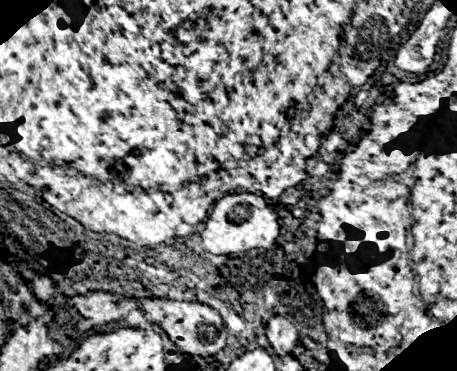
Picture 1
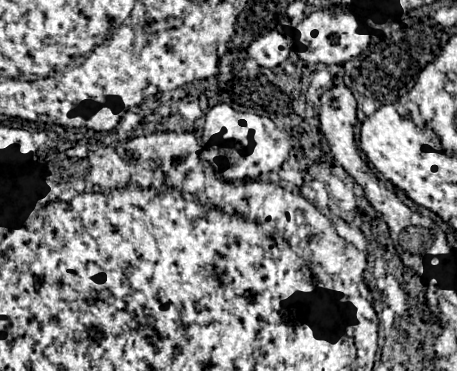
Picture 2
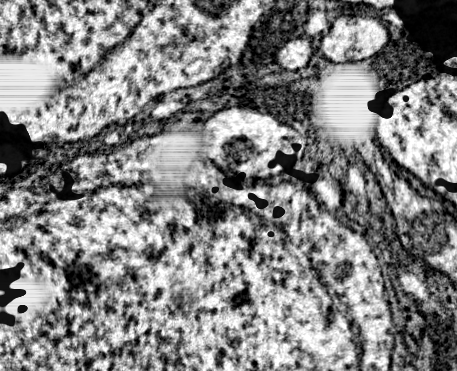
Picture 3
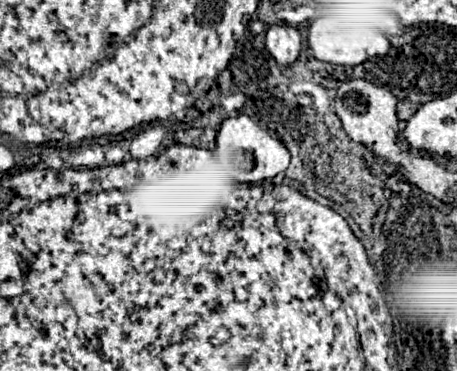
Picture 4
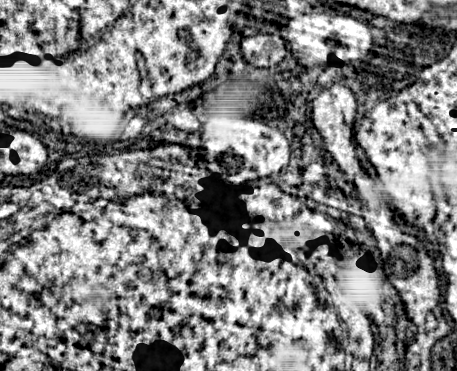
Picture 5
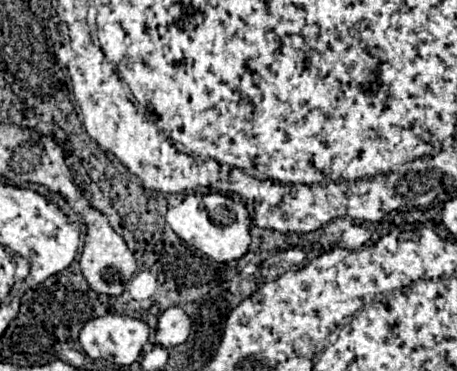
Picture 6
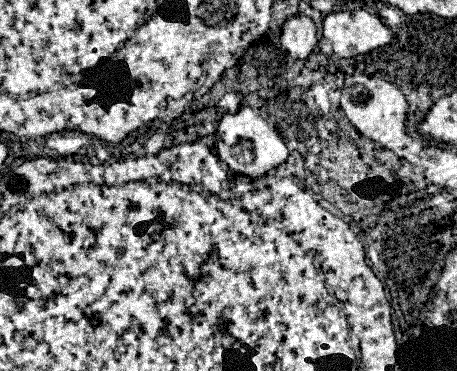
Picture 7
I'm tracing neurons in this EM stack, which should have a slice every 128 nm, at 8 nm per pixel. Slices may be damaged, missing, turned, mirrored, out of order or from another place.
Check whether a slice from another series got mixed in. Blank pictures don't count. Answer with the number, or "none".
none

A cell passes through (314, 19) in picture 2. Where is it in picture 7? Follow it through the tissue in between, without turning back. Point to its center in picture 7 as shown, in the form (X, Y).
(355, 33)

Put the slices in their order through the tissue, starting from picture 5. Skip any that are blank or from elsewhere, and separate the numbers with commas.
5, 2, 3, 6, 1, 4, 7

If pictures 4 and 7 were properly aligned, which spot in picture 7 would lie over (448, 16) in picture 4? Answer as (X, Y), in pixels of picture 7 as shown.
(444, 7)

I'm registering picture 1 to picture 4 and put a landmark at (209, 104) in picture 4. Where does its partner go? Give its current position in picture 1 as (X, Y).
(301, 231)

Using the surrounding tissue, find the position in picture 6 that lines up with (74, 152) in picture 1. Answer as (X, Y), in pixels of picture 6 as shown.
(131, 59)

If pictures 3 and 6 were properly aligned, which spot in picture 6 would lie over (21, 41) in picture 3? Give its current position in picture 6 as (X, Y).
(449, 330)

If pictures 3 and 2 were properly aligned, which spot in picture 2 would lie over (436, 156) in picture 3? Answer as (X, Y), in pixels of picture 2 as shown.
(436, 178)

